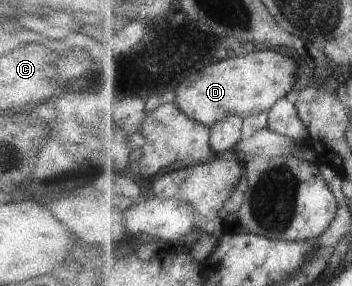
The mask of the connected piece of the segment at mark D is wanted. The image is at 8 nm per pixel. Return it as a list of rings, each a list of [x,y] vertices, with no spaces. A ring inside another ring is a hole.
[[[264,48],[260,52],[252,52],[248,56],[228,58],[224,62],[216,62],[186,82],[180,84],[176,90],[174,101],[190,118],[194,117],[200,122],[212,126],[215,122],[232,114],[243,117],[254,116],[269,111],[283,98],[294,96],[293,89],[300,76],[300,64],[296,58],[288,54],[280,54],[280,50]]]

